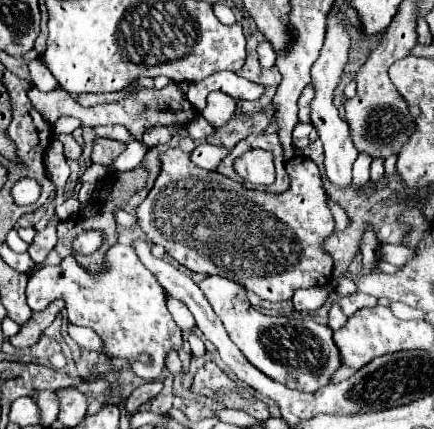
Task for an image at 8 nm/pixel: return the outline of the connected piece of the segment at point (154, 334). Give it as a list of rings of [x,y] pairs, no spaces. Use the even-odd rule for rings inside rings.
[[[116,244],[106,252],[106,264],[110,270],[98,278],[82,276],[82,266],[76,264],[74,256],[68,256],[58,266],[40,266],[28,282],[28,306],[34,312],[46,310],[54,300],[64,300],[68,308],[68,320],[78,326],[92,328],[104,342],[104,358],[124,358],[130,370],[142,380],[158,380],[164,368],[164,360],[170,350],[182,348],[182,332],[178,330],[172,314],[166,306],[166,292],[154,278],[154,274],[140,262],[132,246]],[[148,352],[152,364],[140,364],[138,354]]]

